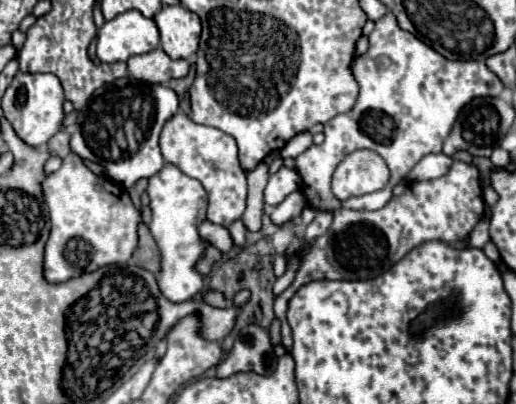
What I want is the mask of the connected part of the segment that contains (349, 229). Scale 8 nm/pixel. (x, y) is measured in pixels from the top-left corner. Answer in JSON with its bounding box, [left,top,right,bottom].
[275,161,485,351]

